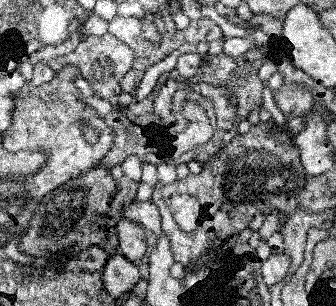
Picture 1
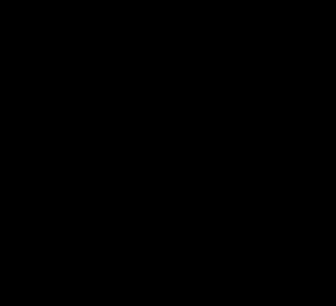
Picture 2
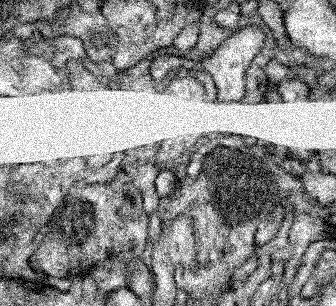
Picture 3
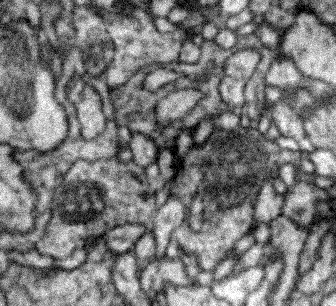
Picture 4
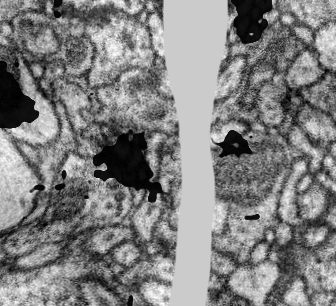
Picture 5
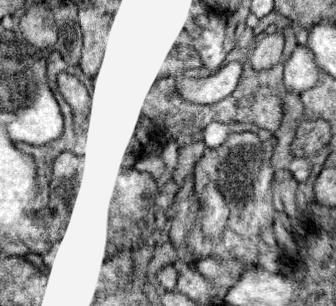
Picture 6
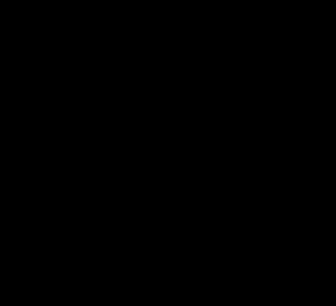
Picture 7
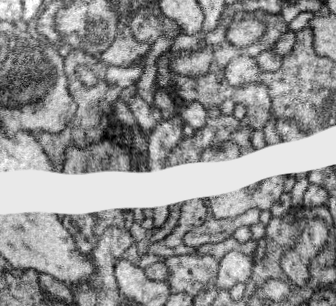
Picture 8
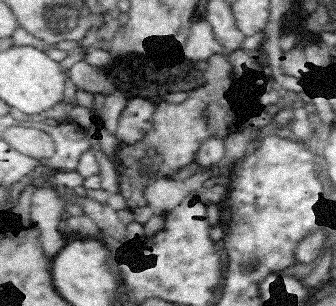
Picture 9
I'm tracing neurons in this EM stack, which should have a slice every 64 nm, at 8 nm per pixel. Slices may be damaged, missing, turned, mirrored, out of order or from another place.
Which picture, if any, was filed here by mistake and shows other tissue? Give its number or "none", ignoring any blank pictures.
9

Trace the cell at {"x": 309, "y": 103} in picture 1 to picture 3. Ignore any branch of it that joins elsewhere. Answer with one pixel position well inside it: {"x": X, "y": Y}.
{"x": 295, "y": 93}

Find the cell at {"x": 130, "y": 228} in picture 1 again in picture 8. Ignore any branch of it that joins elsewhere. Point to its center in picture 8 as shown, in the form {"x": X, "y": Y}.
{"x": 158, "y": 271}

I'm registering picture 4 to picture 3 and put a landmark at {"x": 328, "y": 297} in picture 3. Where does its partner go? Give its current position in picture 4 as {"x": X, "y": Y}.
{"x": 330, "y": 294}

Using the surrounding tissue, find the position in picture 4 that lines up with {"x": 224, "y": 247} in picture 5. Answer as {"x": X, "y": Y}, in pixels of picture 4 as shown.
{"x": 201, "y": 248}

